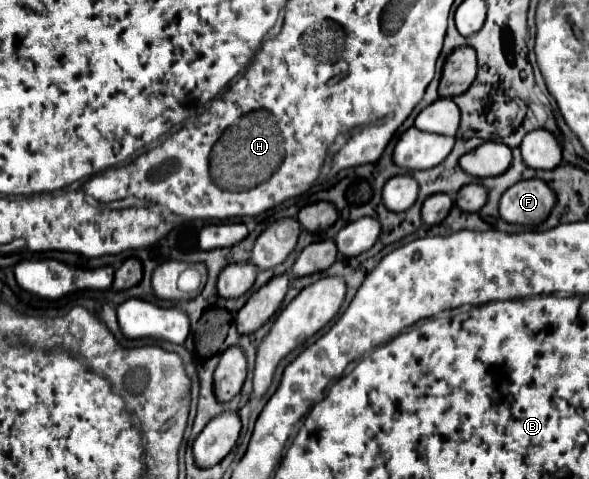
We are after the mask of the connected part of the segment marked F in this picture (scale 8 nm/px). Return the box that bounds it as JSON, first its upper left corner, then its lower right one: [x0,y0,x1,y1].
[499,178,555,224]

